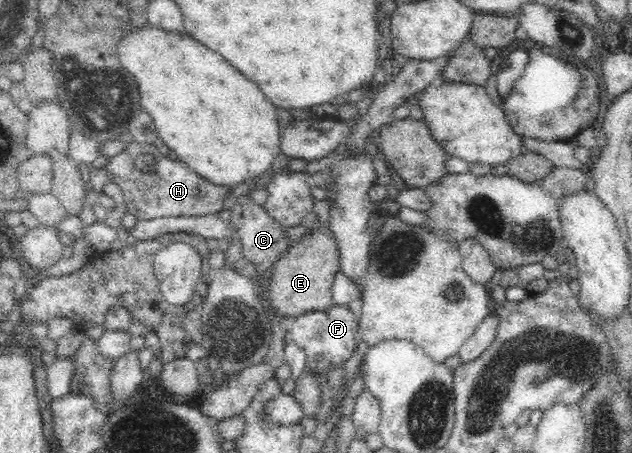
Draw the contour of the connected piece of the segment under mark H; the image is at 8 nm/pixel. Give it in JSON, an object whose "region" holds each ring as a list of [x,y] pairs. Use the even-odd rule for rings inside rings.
{"region":[[[131,143],[129,149],[113,157],[113,159],[107,162],[106,166],[108,181],[115,181],[115,183],[119,185],[124,197],[127,212],[133,214],[138,221],[153,219],[154,217],[205,215],[206,213],[215,214],[223,209],[225,197],[227,197],[231,191],[235,191],[235,187],[237,187],[237,184],[231,186],[231,184],[216,184],[206,180],[197,175],[197,173],[191,171],[189,167],[186,167],[185,163],[178,160],[171,161],[167,155],[163,155],[163,153],[159,152],[159,149],[155,147],[154,143],[145,145]],[[148,152],[150,152],[158,162],[158,171],[155,174],[141,173],[135,168],[135,157],[140,155],[140,153]]]}

